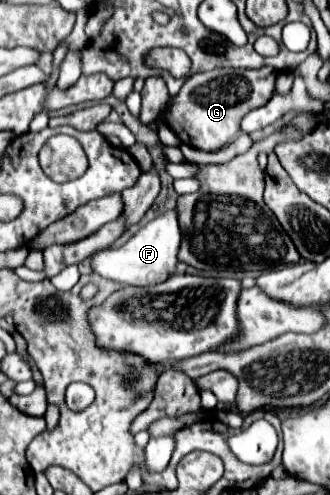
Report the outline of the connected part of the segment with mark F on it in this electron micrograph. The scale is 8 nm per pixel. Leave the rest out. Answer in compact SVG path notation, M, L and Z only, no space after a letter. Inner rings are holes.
M166 210L158 214L154 220L144 224L126 244L120 248L106 248L92 256L92 270L104 278L114 282L122 282L128 286L152 286L166 282L170 276L176 274L178 264L178 250L180 250L180 224L178 224L178 210Z

